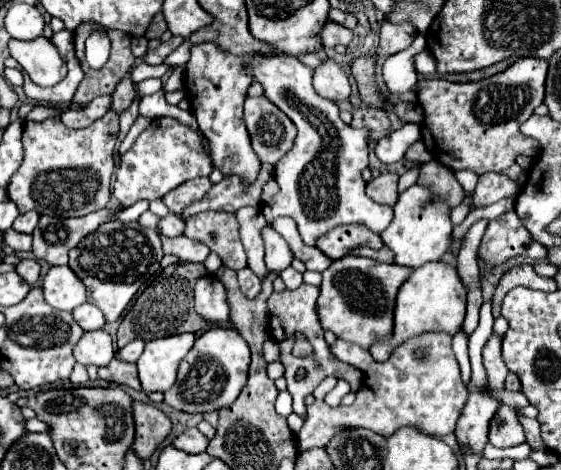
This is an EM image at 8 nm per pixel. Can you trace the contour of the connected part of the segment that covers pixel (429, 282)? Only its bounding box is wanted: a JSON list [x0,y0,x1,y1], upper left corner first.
[370,262,466,362]

